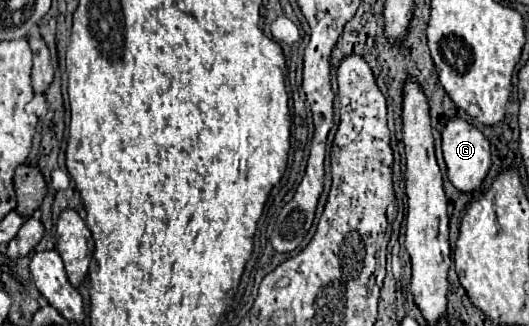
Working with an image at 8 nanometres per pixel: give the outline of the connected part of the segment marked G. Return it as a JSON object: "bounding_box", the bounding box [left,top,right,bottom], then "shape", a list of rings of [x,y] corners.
{"bounding_box":[443,118,491,192],"shape":[[[451,118],[443,130],[443,158],[447,164],[447,176],[451,180],[451,184],[459,190],[459,192],[473,192],[477,190],[491,166],[491,146],[489,140],[469,122],[461,120],[461,118]]]}

